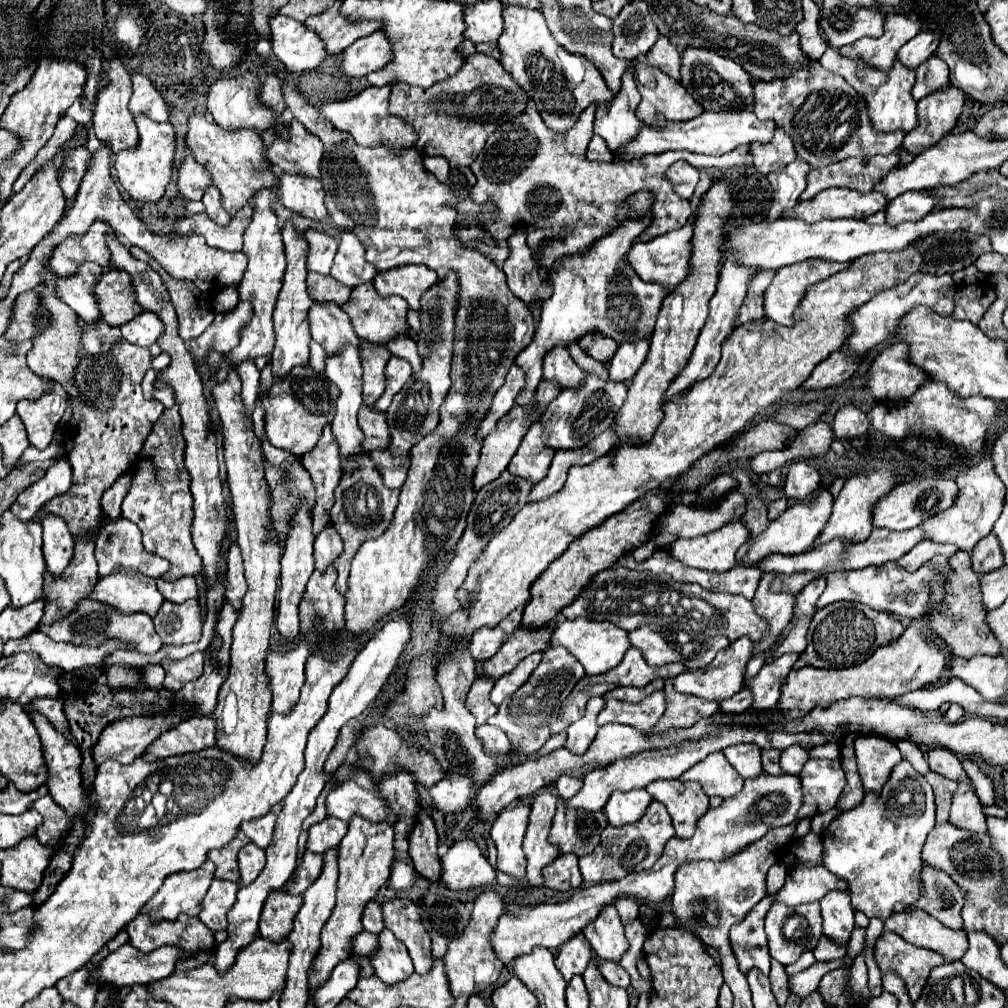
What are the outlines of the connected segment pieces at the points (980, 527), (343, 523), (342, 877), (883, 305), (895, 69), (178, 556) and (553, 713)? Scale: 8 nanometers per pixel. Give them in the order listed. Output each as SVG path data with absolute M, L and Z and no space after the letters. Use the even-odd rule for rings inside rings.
M988 452L970 462L966 468L962 468L956 482L962 482L962 488L958 490L958 498L954 500L954 504L948 510L924 520L922 528L926 530L930 540L956 544L960 550L970 552L978 540L982 540L992 532L992 524L998 520L1000 508L1004 508L1004 484L996 476Z
M368 454L360 456L360 462L362 462L362 468L358 472L354 472L352 478L346 476L346 478L340 480L340 484L336 488L336 504L332 508L332 526L338 530L338 534L344 540L344 554L334 564L334 568L338 572L336 588L342 594L346 594L346 590L348 590L350 562L356 556L360 544L364 540L382 536L388 530L388 524L392 522L394 510L396 510L396 504L398 504L398 496L400 496L400 490L390 490L382 484L382 476L376 470L376 466L374 466L374 462ZM350 488L352 488L352 492L350 492Z
M354 816L350 820L348 834L342 838L338 846L338 890L336 890L336 906L332 910L332 916L322 928L322 946L312 962L312 976L310 976L310 990L318 988L328 980L332 974L332 968L346 960L352 954L352 948L348 948L348 940L356 936L356 932L362 932L362 912L370 900L376 898L378 890L384 886L384 882L390 876L390 866L394 860L394 830L388 824L372 824L360 816Z
M922 272L912 274L904 284L896 284L894 288L888 288L876 296L872 296L864 306L860 306L852 316L852 336L848 338L846 346L850 348L850 352L856 354L864 354L872 348L876 348L878 344L886 342L888 336L892 336L902 320L902 316L906 316L912 308L916 306L928 306L932 308L932 312L940 312L940 316L950 316L954 310L954 292L950 292L950 274L944 276L928 276Z
M828 46L828 50L824 52L824 56L820 58L820 64L826 70L830 70L832 74L842 76L866 100L872 128L878 134L890 134L890 132L904 132L906 134L906 132L912 132L912 128L916 128L918 114L916 114L916 100L912 98L912 86L916 80L914 70L906 68L904 64L900 64L896 60L888 72L882 72L876 68L870 68L862 60L848 60L848 58L840 56L838 50L832 46Z
M178 408L164 410L156 420L150 436L144 440L140 456L132 472L130 490L122 502L122 518L134 522L142 532L144 548L170 562L170 570L162 580L178 580L182 576L202 574L202 560L192 544L192 492L190 476L184 468L184 436Z
M560 646L548 648L542 654L542 662L532 672L532 676L526 680L526 684L502 702L502 706L498 708L498 714L492 716L488 720L488 724L502 728L508 734L512 746L516 750L520 750L518 754L524 758L524 756L540 750L544 746L544 742L550 738L550 730L548 730L550 722L558 718L562 702L574 690L576 682L582 680L584 676L586 676L586 672L584 672L582 664L566 648L560 648Z

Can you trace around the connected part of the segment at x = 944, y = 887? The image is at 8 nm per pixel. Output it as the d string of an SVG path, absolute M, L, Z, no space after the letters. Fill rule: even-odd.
M924 864L920 878L924 882L926 892L910 908L920 908L920 910L928 912L930 916L934 916L936 920L940 920L946 928L960 930L962 928L960 910L964 906L964 900L962 900L962 894L960 894L960 888L956 886L956 882L950 880L950 876L946 872L930 868L926 864Z

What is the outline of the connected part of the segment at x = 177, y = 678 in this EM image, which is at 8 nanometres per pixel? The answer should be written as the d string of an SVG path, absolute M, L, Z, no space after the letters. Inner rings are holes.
M196 652L184 660L164 660L160 666L166 672L166 680L164 680L164 688L166 690L180 690L186 682L198 680L200 672L202 672L202 662L204 662L204 654Z

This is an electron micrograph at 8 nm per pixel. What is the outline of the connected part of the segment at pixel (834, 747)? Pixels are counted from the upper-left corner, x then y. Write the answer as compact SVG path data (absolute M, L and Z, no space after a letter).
M824 744L810 750L810 758L838 758L840 746L838 744Z

